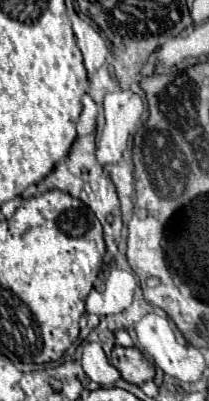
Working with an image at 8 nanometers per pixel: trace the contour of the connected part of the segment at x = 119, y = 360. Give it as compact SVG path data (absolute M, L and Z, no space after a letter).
M115 345L111 363L119 369L121 377L133 385L143 385L155 375L155 367L145 359L145 355L137 347Z

